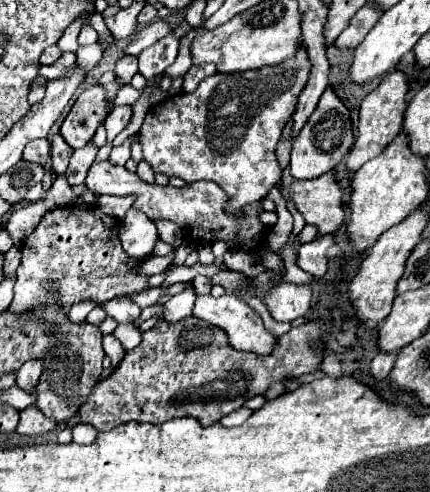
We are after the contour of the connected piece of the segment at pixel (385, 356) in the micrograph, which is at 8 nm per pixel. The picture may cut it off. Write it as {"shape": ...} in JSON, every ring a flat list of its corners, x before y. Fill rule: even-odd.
{"shape":[[378,353,372,363,370,363,370,373,376,377,376,379,386,379,390,375,390,371,394,369,394,363,396,363,396,357,398,353]]}

